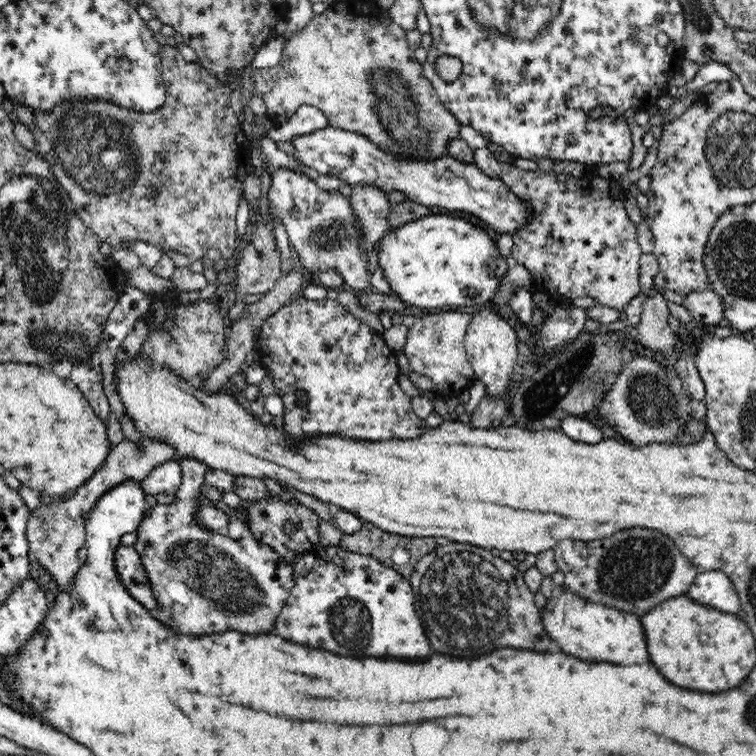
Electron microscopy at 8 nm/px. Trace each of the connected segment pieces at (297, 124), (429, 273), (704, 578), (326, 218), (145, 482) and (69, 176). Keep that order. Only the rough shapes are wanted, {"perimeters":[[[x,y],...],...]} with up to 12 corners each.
{"perimeters":[[[303,105],[288,122],[266,136],[274,142],[322,130],[328,119],[318,108]],[[430,214],[379,241],[406,306],[484,306],[508,272],[486,230]],[[722,571],[699,572],[687,595],[736,615],[739,595]],[[274,169],[269,214],[301,269],[368,290],[350,197]],[[178,460],[164,461],[140,482],[146,494],[175,494],[182,482]],[[161,48],[160,111],[30,131],[100,242],[237,252],[254,171],[227,84]]]}

